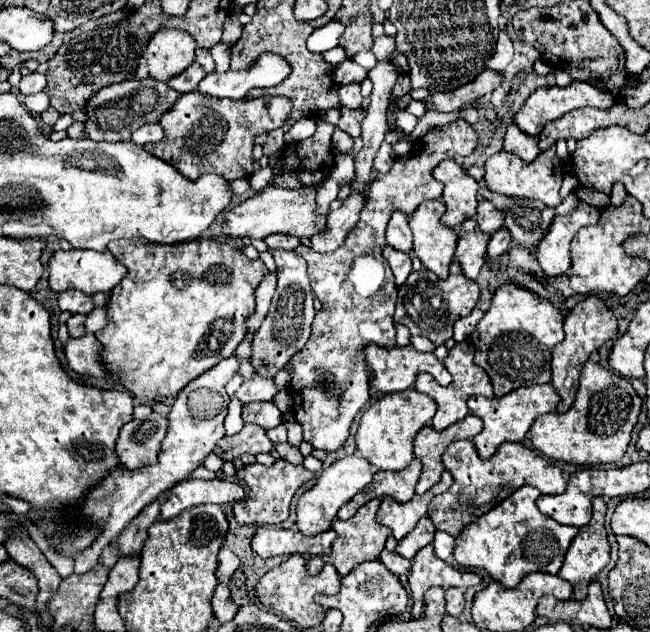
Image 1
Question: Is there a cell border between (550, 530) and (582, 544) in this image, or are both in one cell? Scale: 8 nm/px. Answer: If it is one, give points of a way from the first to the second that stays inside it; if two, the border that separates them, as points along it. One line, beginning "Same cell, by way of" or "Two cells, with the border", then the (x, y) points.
Two cells, with the border (559, 574), (565, 553), (567, 553), (571, 541), (577, 536), (579, 528)

